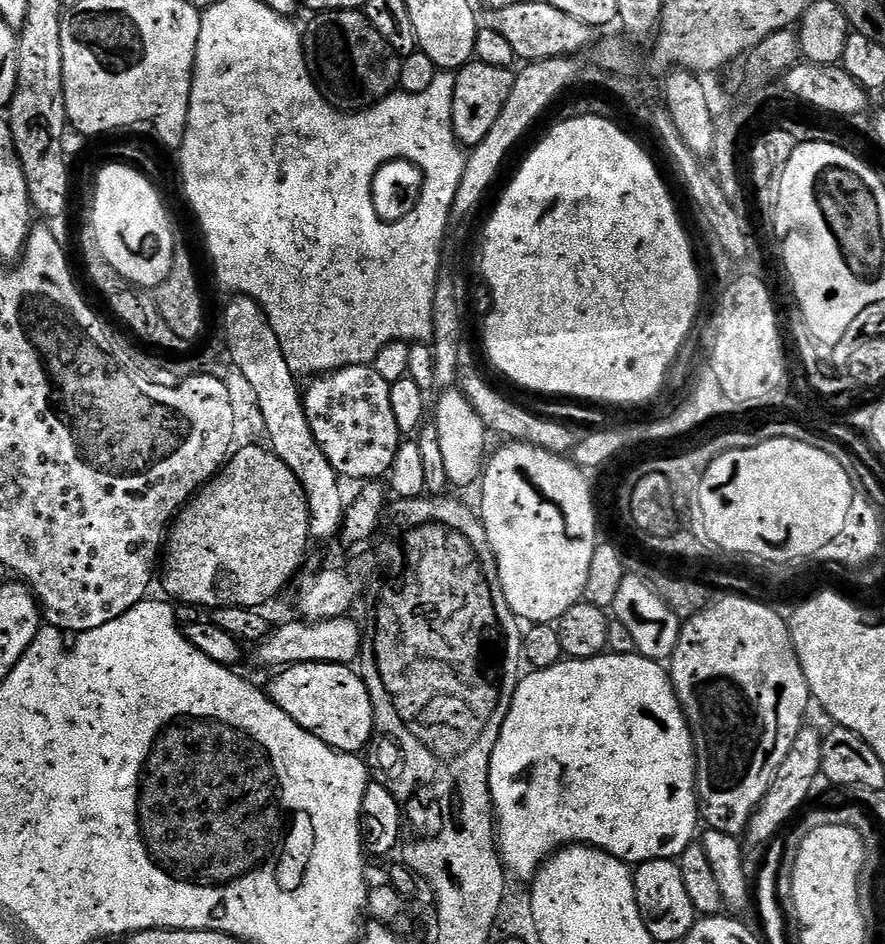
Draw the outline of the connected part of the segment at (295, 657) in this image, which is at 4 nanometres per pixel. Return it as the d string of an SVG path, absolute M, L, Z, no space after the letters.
M335 616L329 620L295 618L289 624L278 623L264 640L255 645L256 660L264 668L283 670L290 664L302 662L334 662L351 665L360 652L360 628L348 616Z

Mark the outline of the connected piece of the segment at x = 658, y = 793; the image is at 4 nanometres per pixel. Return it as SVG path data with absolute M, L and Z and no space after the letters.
M605 654L589 660L565 658L554 666L537 668L527 674L529 676L520 685L515 685L512 705L506 714L502 734L498 734L498 742L492 751L488 775L494 824L498 829L498 847L505 869L524 882L531 881L543 861L569 844L600 848L629 866L639 866L648 860L676 860L682 850L686 850L686 846L697 839L696 823L699 825L702 817L696 794L696 748L692 745L692 731L688 729L688 719L678 702L671 675L666 671L665 665L639 654Z

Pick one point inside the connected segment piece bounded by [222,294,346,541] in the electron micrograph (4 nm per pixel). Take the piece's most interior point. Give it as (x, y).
(251, 345)

